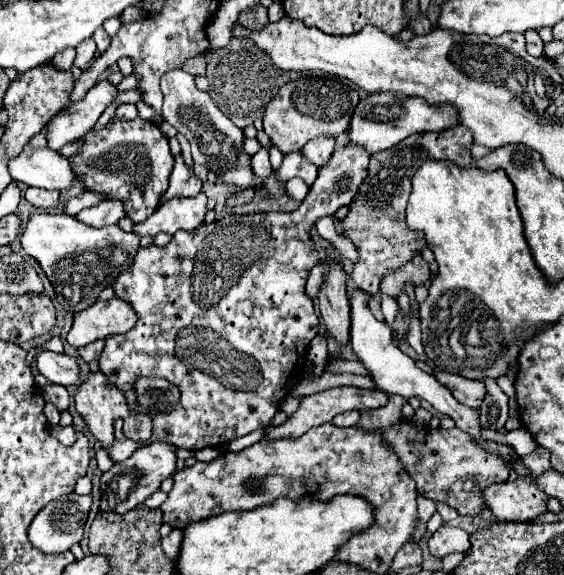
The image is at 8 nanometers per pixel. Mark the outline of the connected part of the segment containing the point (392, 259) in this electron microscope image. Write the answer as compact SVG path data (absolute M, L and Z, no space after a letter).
M462 125L438 133L418 133L412 135L394 149L380 151L370 157L368 177L364 179L364 185L360 185L358 195L352 199L350 213L342 221L346 227L346 235L354 241L354 245L360 251L360 261L353 266L352 279L358 287L362 287L366 293L376 295L380 293L378 285L380 279L394 271L396 267L410 261L414 253L420 253L426 245L424 235L420 237L418 231L412 231L406 223L406 201L410 197L410 179L420 169L420 165L426 159L434 161L452 161L458 167L468 167L472 161L470 155L472 147L472 133L464 129Z

